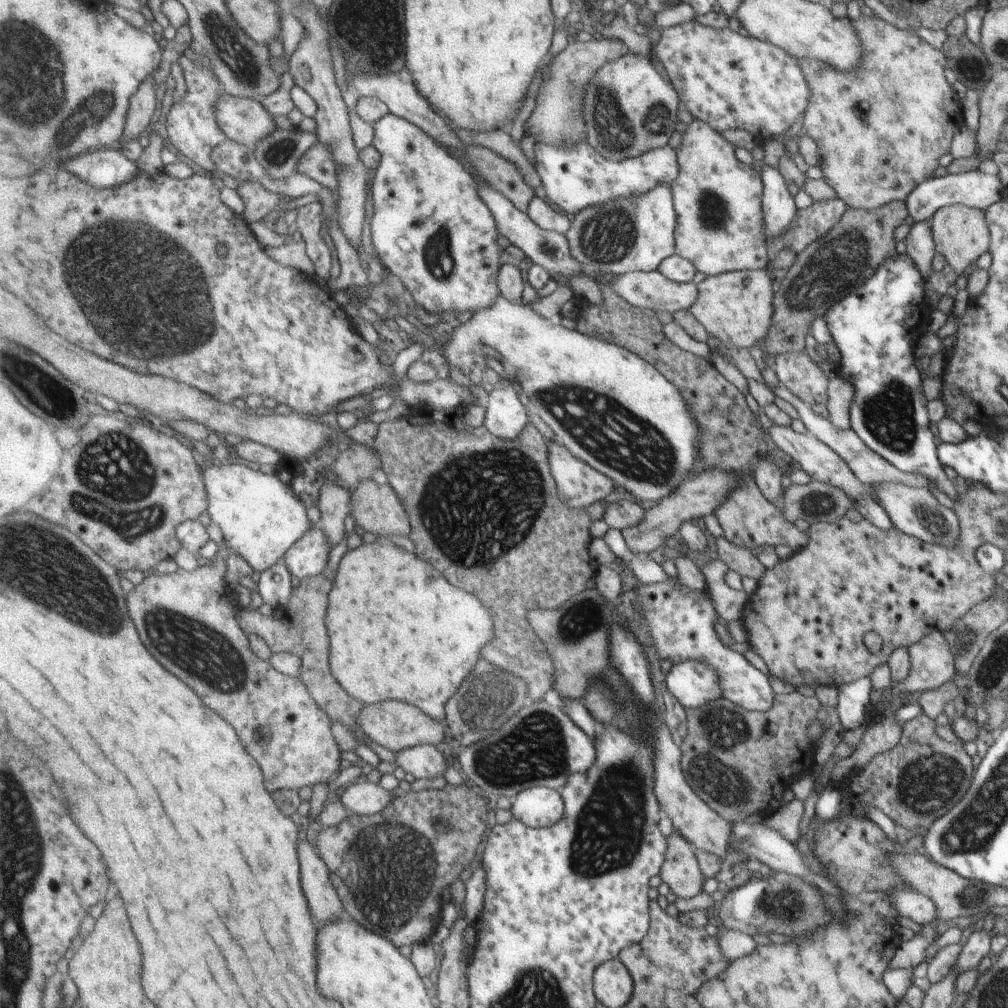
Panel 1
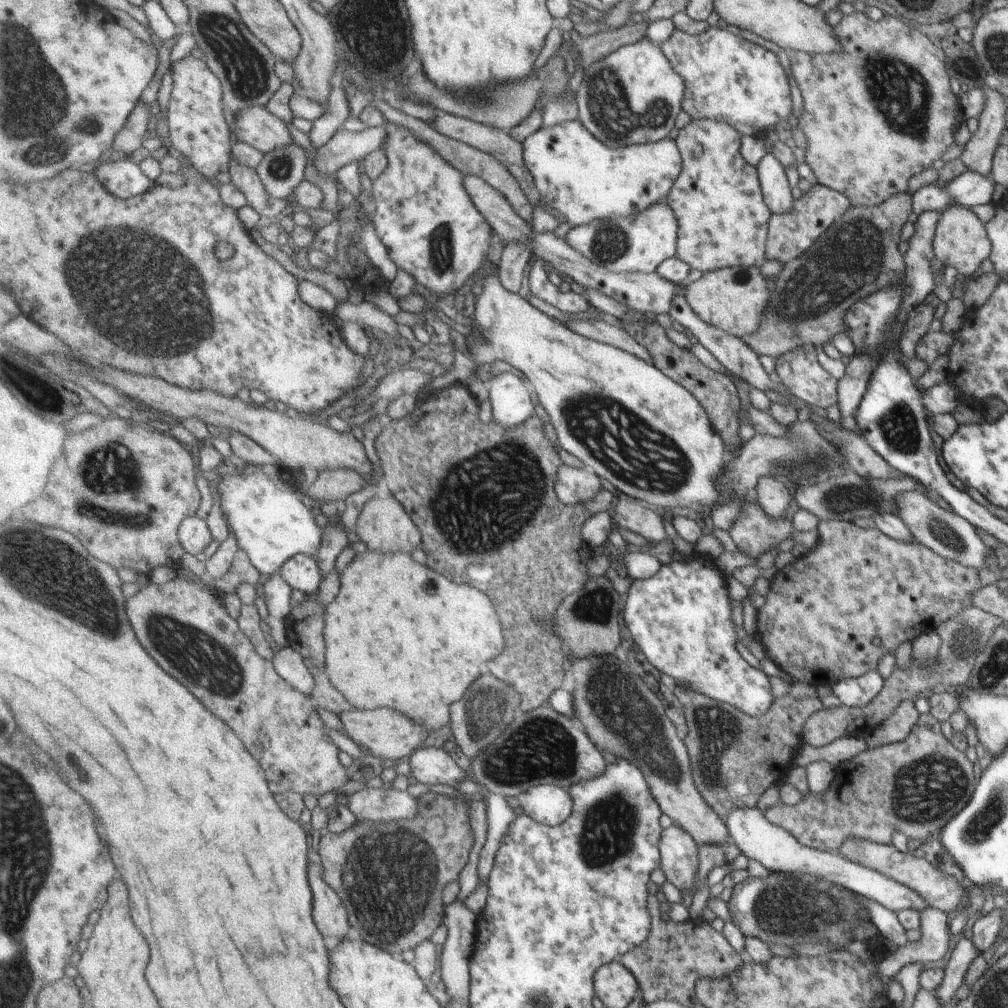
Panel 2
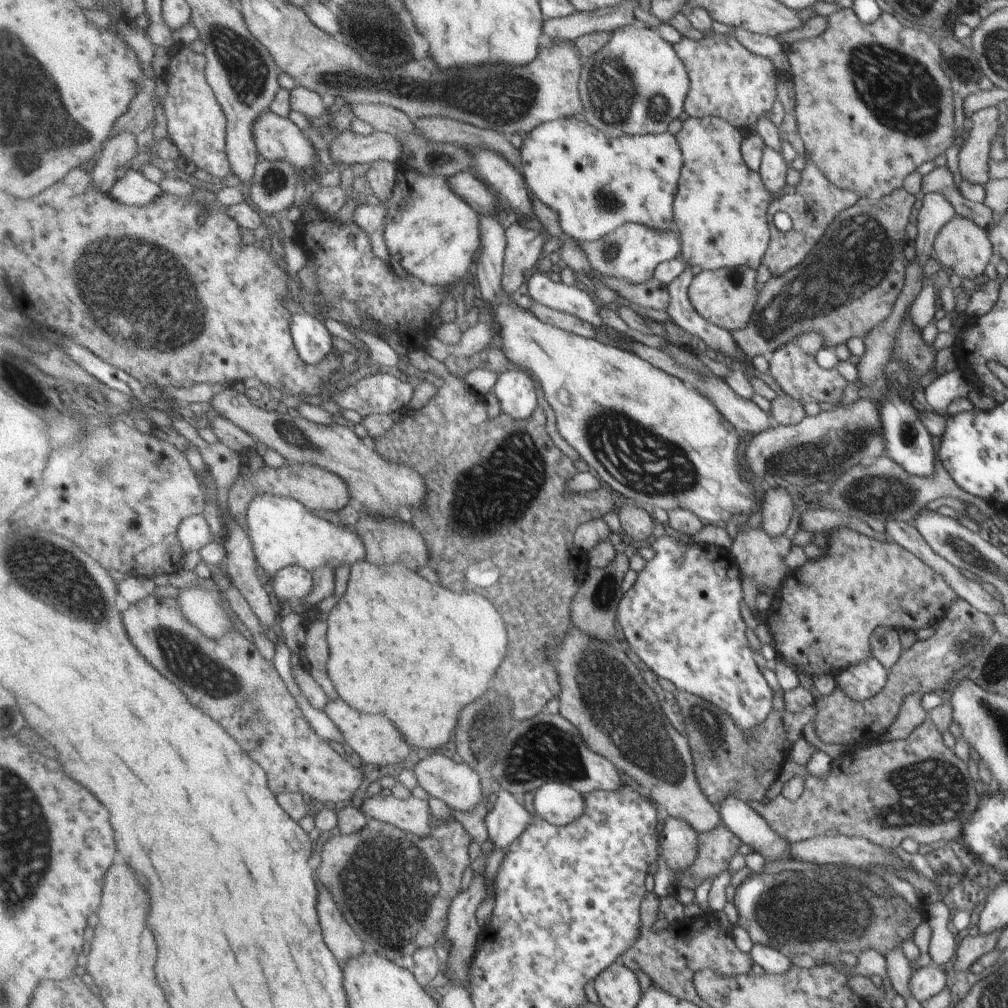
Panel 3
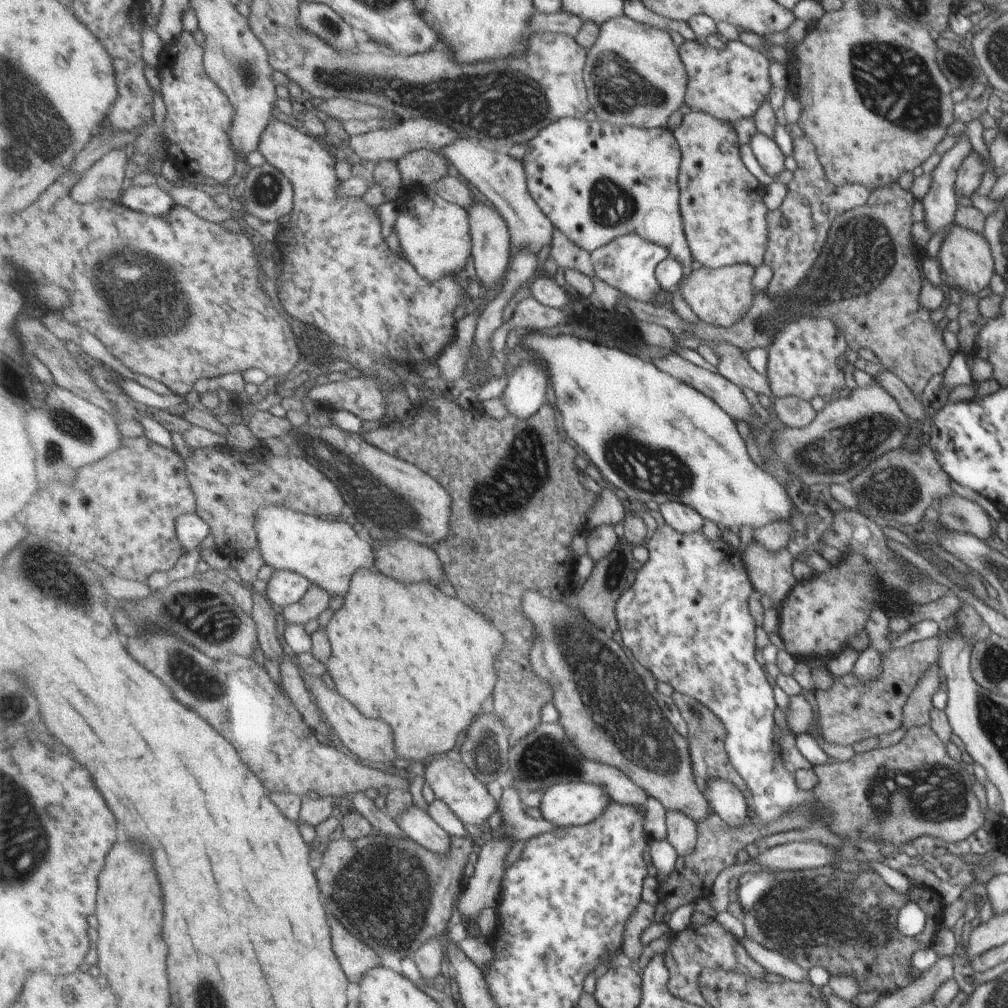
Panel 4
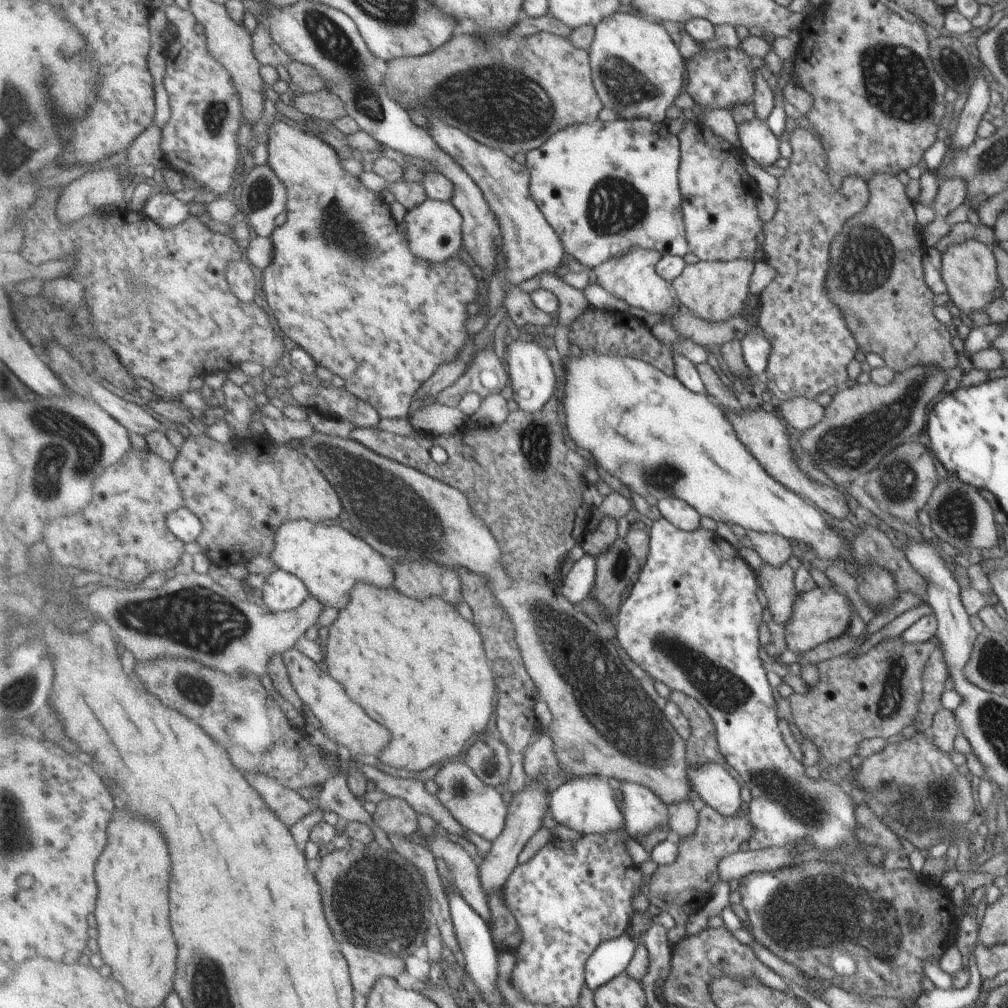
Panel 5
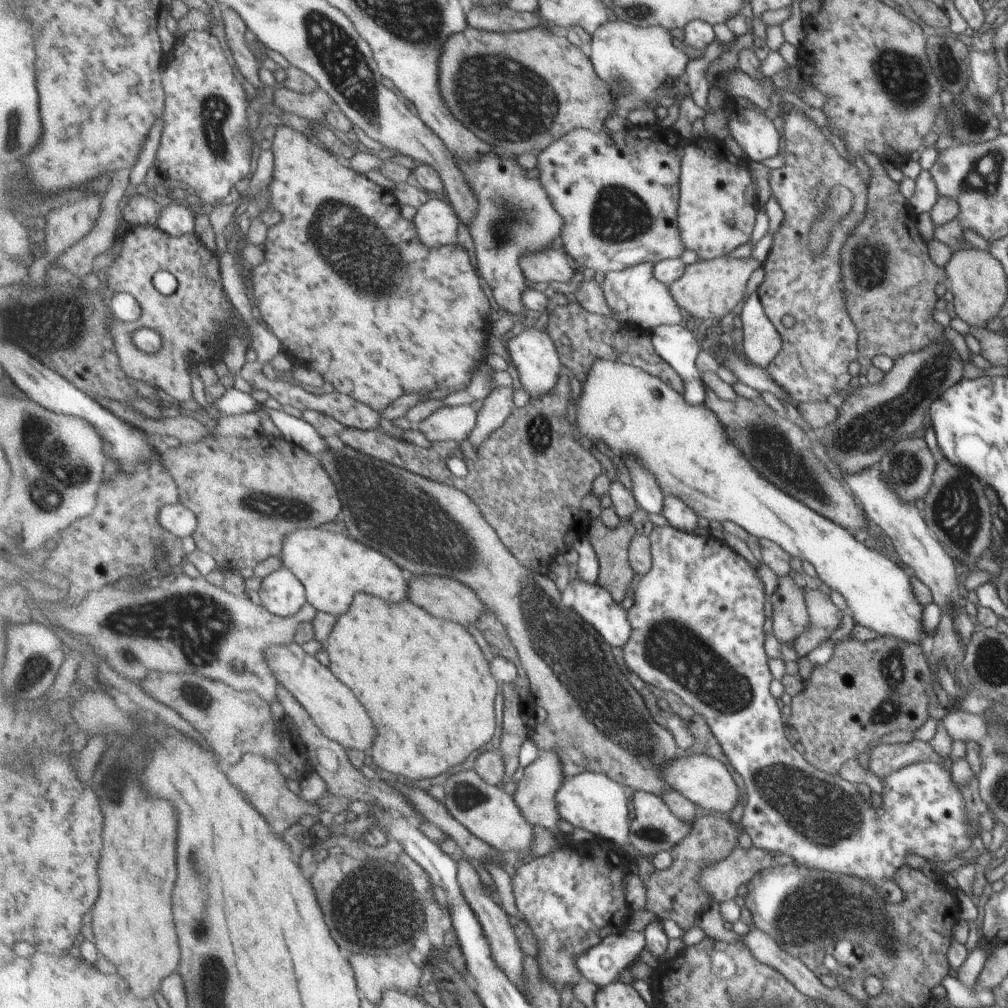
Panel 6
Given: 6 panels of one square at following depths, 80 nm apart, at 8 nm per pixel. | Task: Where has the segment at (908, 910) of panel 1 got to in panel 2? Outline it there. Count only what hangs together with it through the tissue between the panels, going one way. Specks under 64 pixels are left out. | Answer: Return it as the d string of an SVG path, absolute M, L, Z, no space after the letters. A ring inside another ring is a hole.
M755 807L752 809L735 809L726 816L725 825L730 830L731 840L739 849L739 852L749 860L759 862L769 872L808 874L843 887L854 894L875 900L877 904L881 904L883 908L887 908L895 914L900 910L907 909L916 910L920 913L929 907L914 890L895 882L893 879L885 878L877 871L847 860L838 851L825 852L799 844L784 828L770 823L764 817L764 814Z

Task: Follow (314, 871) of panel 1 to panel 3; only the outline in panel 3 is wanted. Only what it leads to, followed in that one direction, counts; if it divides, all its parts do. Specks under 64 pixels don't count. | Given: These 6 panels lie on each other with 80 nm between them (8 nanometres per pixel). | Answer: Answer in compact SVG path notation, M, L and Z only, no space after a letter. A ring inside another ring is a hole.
M319 880L319 916L323 916L323 932L327 932L327 944L331 944L331 952L335 952L343 964L363 952L363 942L359 944L360 938L339 910L335 896L321 882Z

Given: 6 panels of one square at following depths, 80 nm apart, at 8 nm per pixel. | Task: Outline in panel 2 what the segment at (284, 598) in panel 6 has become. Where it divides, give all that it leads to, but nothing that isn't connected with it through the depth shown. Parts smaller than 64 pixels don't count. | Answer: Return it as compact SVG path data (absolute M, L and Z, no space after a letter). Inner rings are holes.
M296 554L283 565L281 571L288 584L303 594L317 592L321 584L322 570L315 555Z

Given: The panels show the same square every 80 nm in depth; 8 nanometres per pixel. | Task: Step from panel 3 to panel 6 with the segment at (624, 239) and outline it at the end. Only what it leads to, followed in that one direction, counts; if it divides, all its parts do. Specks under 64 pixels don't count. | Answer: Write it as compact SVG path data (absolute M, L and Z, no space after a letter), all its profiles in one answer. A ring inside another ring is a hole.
M643 261L641 264L620 271L605 273L601 285L608 303L616 312L614 316L617 323L641 328L641 330L647 330L650 333L659 325L686 323L683 312L672 297L669 286L657 280L654 273L654 264L653 261Z

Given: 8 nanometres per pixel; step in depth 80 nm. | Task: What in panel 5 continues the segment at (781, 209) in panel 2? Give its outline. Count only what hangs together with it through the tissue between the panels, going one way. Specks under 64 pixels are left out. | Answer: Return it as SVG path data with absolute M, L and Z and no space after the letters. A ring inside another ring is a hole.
M753 118L750 122L736 125L736 133L740 148L759 166L779 164L779 157L783 156L783 140L775 136L775 128L771 128L767 120Z

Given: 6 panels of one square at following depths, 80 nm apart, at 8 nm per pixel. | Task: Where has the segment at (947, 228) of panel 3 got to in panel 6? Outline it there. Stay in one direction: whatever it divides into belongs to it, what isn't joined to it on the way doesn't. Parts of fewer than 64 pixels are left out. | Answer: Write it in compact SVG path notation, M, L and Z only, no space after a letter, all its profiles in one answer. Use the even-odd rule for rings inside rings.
M963 247L953 251L949 260L945 262L944 270L945 284L950 288L953 310L965 324L982 327L988 318L996 316L999 306L1005 300L1005 276L999 260L985 250L977 247Z

